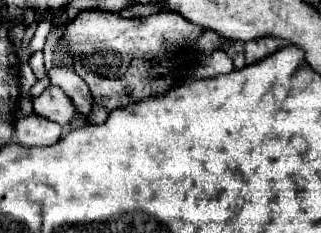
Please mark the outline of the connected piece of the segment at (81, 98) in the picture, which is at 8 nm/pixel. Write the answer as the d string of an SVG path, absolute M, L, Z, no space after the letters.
M56 66L48 70L48 80L52 86L58 86L66 92L66 96L70 96L70 100L74 102L76 110L84 116L90 114L92 108L92 96L90 90L86 86L86 82L74 72L74 68L70 66Z

